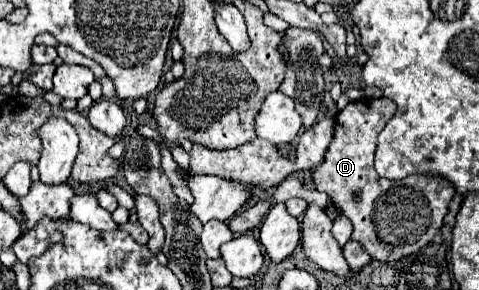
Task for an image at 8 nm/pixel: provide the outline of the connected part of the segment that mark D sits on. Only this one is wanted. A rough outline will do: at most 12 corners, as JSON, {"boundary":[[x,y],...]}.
{"boundary":[[390,98],[350,102],[312,174],[378,262],[422,250],[454,188],[380,178]]}

